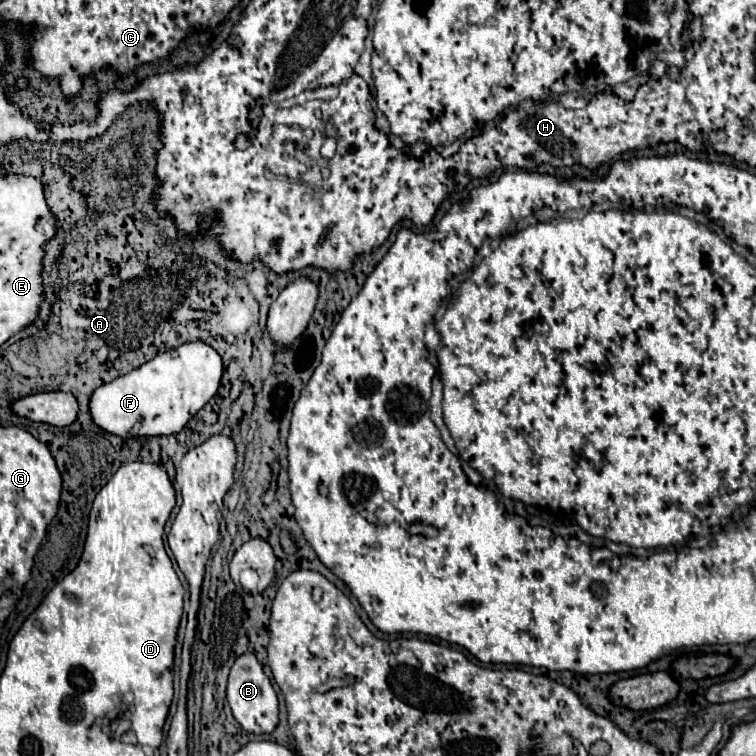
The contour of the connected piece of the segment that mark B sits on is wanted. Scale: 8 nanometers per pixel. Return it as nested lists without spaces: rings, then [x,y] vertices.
[[[254,654],[240,656],[228,678],[228,704],[236,722],[250,734],[270,734],[278,726],[278,696]]]

